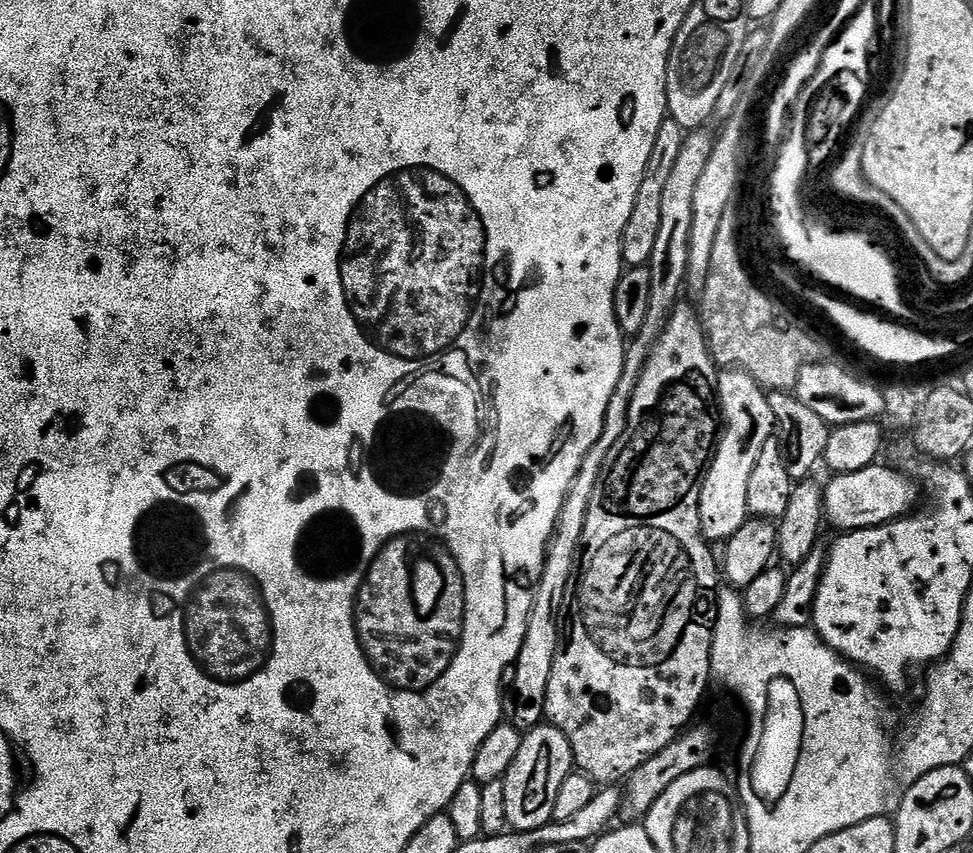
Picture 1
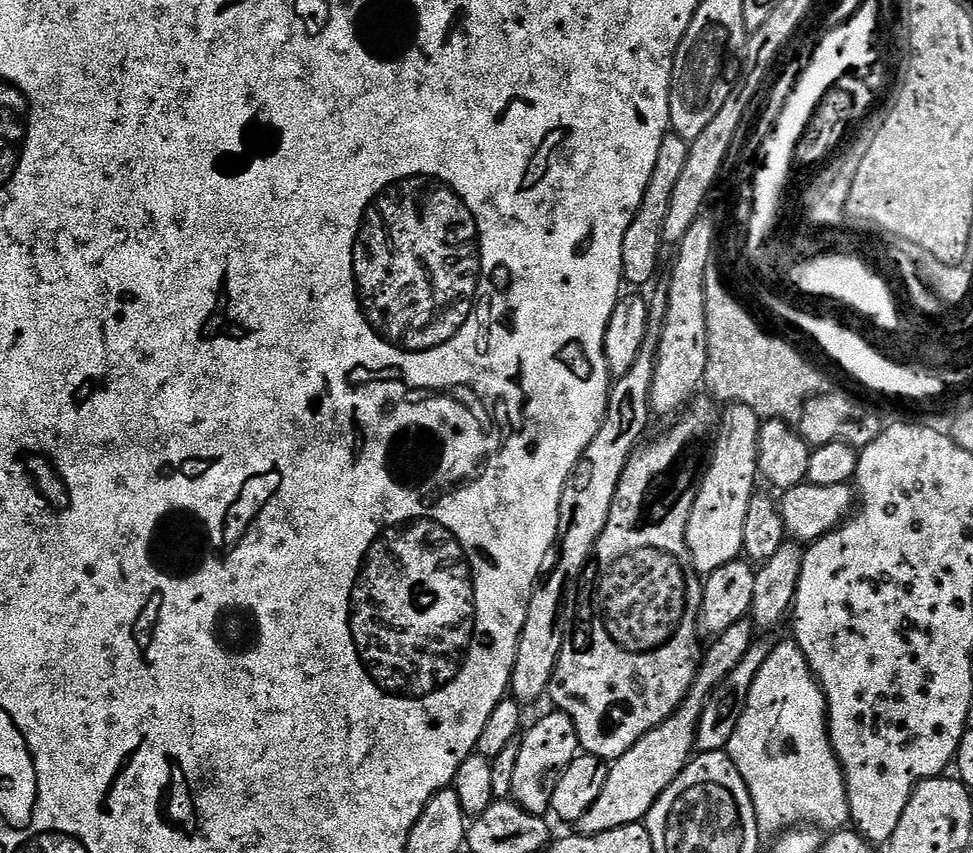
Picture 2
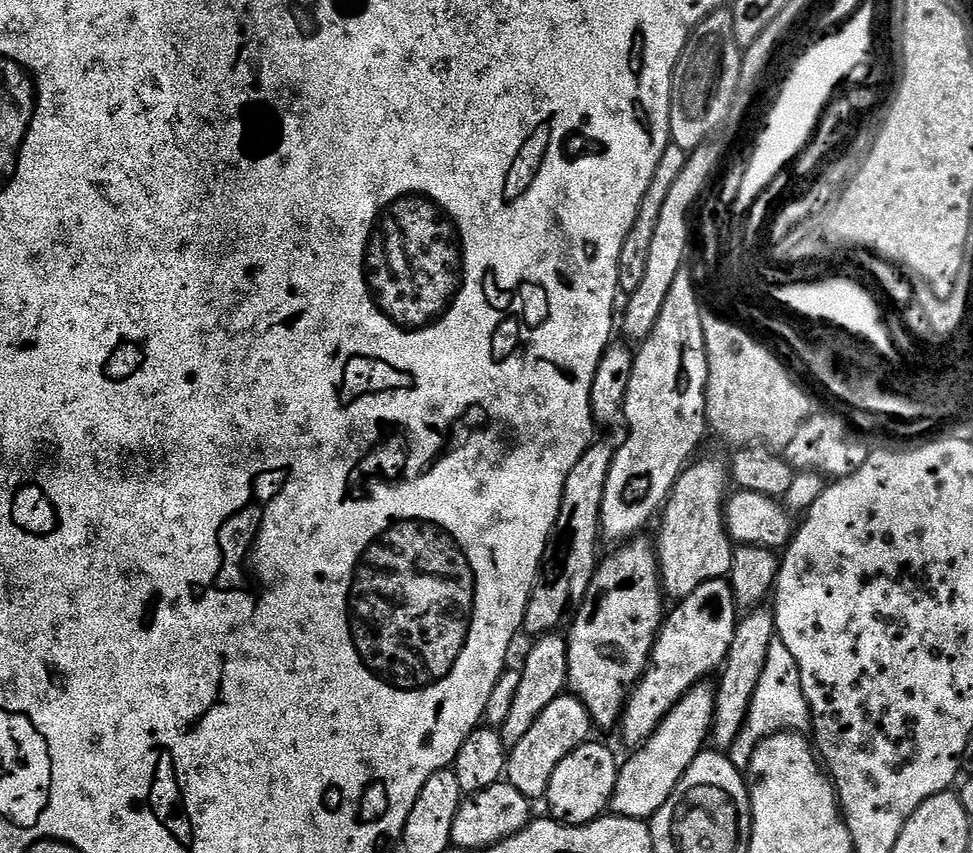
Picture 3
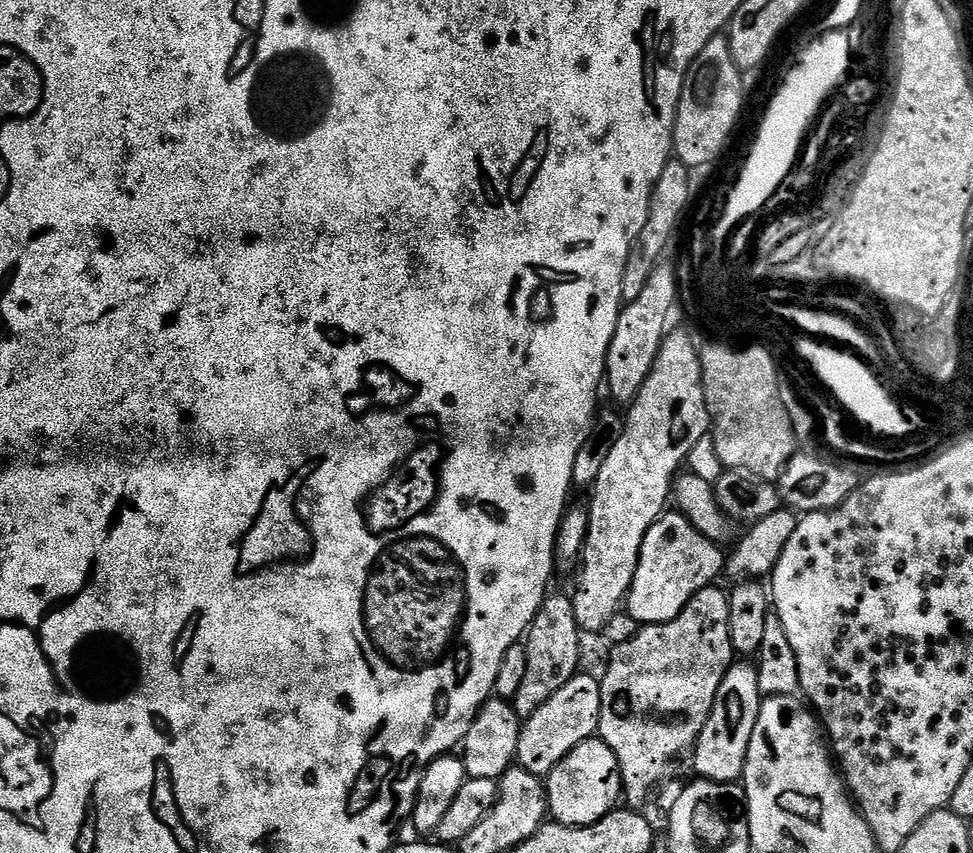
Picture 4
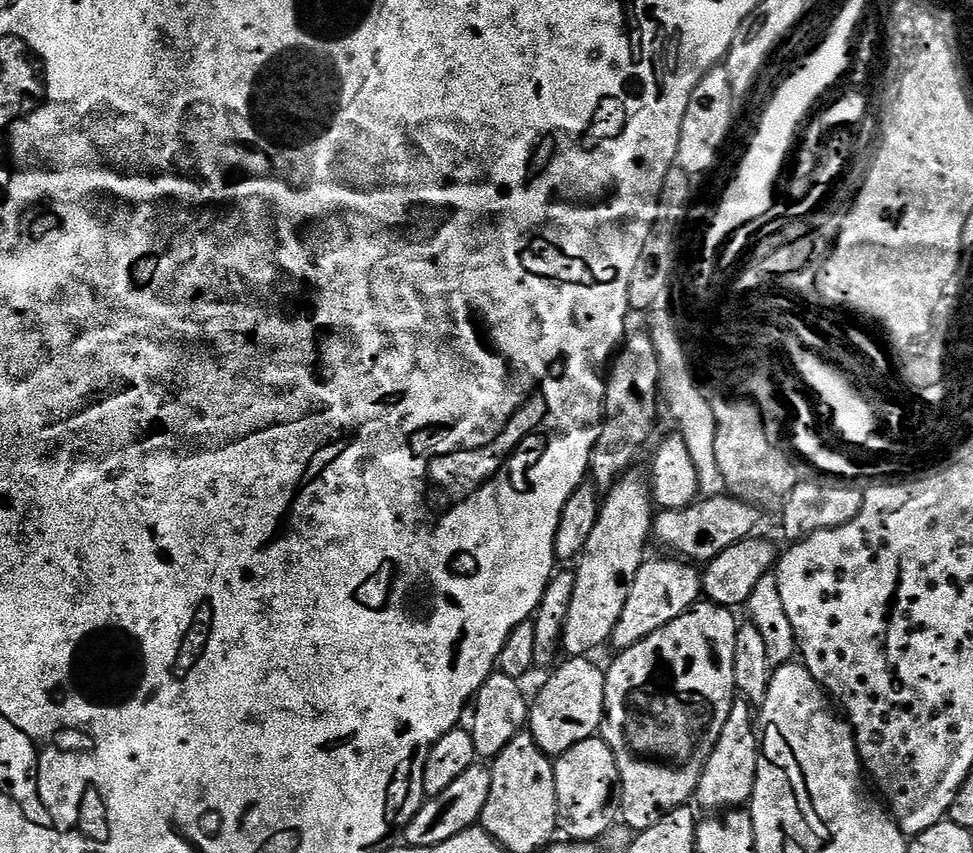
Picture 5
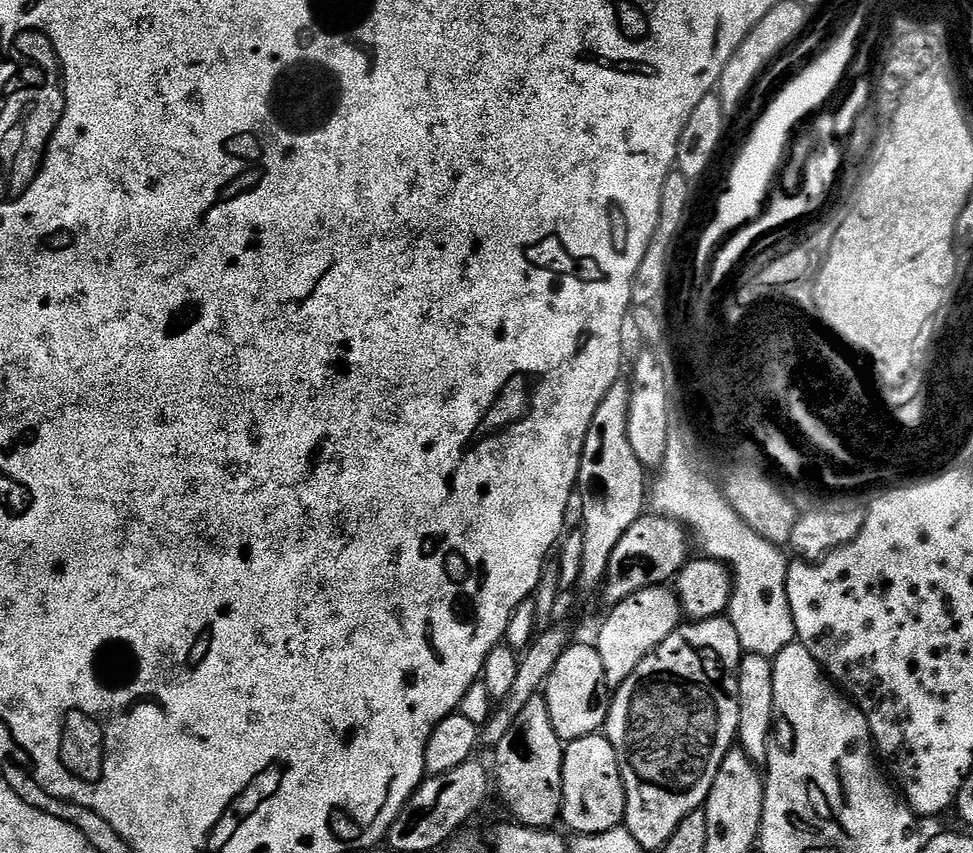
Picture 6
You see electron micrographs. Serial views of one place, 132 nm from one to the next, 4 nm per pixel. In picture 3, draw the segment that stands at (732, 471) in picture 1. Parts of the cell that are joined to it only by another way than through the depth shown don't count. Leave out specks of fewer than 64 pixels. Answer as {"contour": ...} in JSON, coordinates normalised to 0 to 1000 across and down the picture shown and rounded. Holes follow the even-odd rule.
{"contour":[[[740,539],[714,544],[700,553],[687,578],[677,606],[678,625],[672,632],[682,693],[695,706],[704,703],[726,682],[745,679],[752,669],[754,634],[744,618],[744,592],[750,577],[749,545]]]}

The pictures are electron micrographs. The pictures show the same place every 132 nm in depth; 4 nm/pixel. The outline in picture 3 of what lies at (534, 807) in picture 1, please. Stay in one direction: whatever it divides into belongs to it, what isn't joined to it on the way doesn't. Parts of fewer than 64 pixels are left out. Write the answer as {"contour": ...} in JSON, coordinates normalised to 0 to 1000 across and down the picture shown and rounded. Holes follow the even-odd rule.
{"contour":[[[581,814],[576,816],[557,837],[553,837],[553,846],[545,851],[545,857],[522,883],[520,914],[548,940],[562,934],[565,912],[569,912],[569,903],[573,903],[573,893],[582,889],[596,872],[605,866],[610,858],[610,850],[600,824],[592,816]]]}

